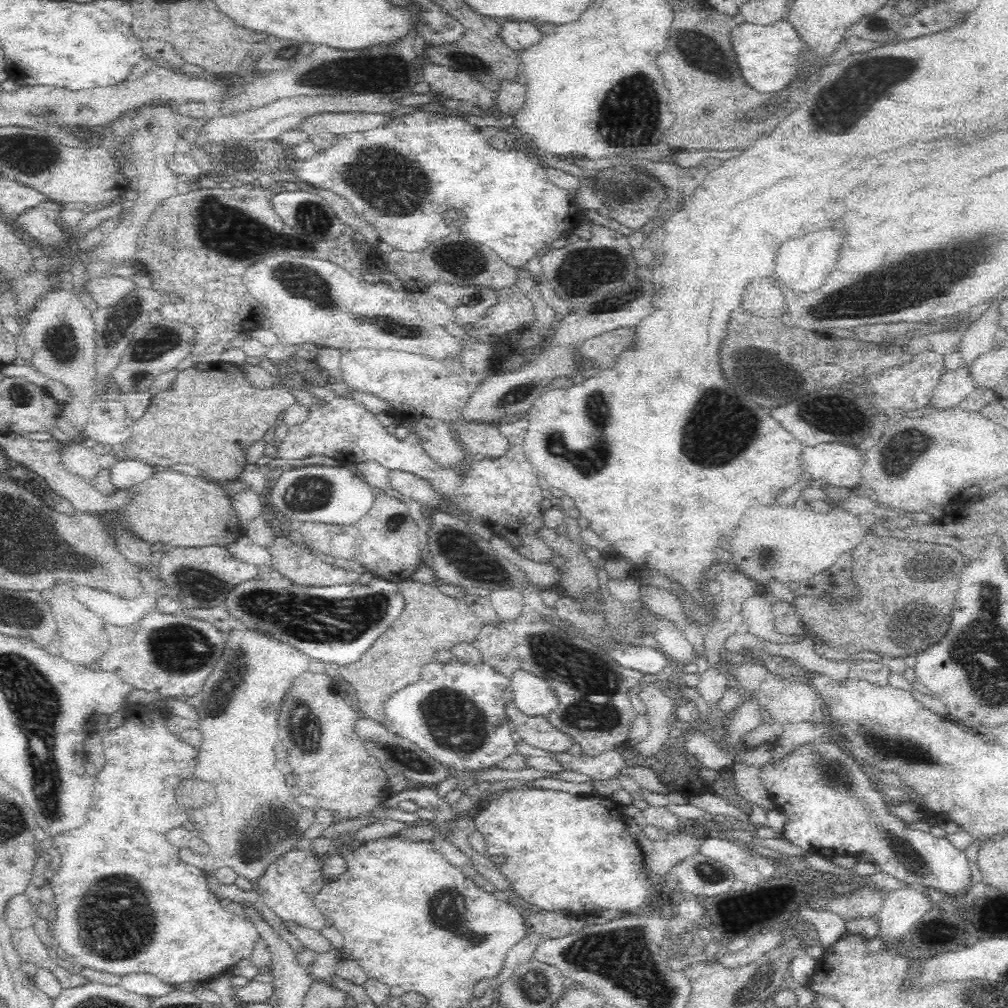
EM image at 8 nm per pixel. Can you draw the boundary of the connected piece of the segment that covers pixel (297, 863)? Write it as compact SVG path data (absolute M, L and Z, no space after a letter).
M289 850L269 864L255 880L254 889L261 896L261 900L285 925L298 925L316 931L325 927L327 918L312 902L312 898L320 888L330 882L324 872L324 862L330 858L329 851L325 855L318 855L316 851Z

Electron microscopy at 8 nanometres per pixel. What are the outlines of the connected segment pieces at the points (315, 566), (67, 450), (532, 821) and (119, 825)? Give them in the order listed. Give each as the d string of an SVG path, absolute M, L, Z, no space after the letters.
M286 534L276 537L268 545L268 551L274 574L282 574L296 584L329 586L358 583L361 576L358 572L324 563L321 555L311 555L301 544L288 539Z
M87 443L70 444L61 450L61 462L64 469L76 474L84 481L92 481L102 469L98 449Z
M515 785L504 788L504 792L498 798L494 798L492 802L488 802L484 808L480 807L474 816L474 823L476 823L476 830L482 833L485 840L484 859L498 864L501 873L510 880L514 889L528 903L536 904L548 912L564 911L566 913L572 913L572 916L580 919L581 923L583 923L588 916L594 916L594 914L601 910L618 909L623 910L623 912L635 912L636 910L644 910L647 906L646 904L649 902L646 900L649 886L644 873L642 873L644 856L642 855L642 851L640 851L638 843L626 831L626 821L621 812L621 805L613 801L611 797L602 797L600 793L572 795L568 792L553 790L553 788L548 787L543 787L540 790L540 788L528 788L528 786Z
M160 704L156 708L148 710L148 705L134 705L134 708L124 712L132 712L134 716L128 718L128 724L122 726L120 730L112 730L110 734L100 734L102 744L104 744L104 754L106 754L106 766L104 770L96 776L96 784L94 784L94 796L92 796L92 808L88 810L88 818L80 828L67 830L57 834L53 838L53 851L58 858L58 867L56 874L50 879L50 886L54 893L54 902L56 904L57 917L54 922L54 933L61 950L65 954L65 960L71 959L76 967L85 972L106 972L114 974L118 977L124 977L126 974L134 972L145 972L155 974L162 982L168 985L186 984L186 982L197 982L205 984L222 975L230 966L236 966L240 960L249 960L254 953L256 944L261 940L261 936L257 932L255 925L244 918L238 916L236 912L230 912L226 908L220 906L220 898L210 892L208 879L204 876L204 872L200 872L196 866L190 866L182 862L182 858L178 855L178 848L172 846L166 840L166 832L174 826L182 826L188 818L180 816L178 804L176 804L176 786L180 784L180 780L189 777L196 768L196 750L194 747L186 743L179 736L174 736L166 729L165 706Z

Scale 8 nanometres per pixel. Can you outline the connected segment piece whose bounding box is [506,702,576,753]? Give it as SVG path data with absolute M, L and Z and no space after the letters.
M514 702L506 703L506 716L514 725L515 732L520 734L524 742L534 748L542 748L548 752L566 753L576 744L572 735L557 730L552 726L548 717L526 715Z

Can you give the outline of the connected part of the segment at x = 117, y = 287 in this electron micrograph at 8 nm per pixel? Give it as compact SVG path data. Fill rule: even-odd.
M104 274L85 282L84 290L96 302L99 309L115 305L136 290L136 282L128 277Z

